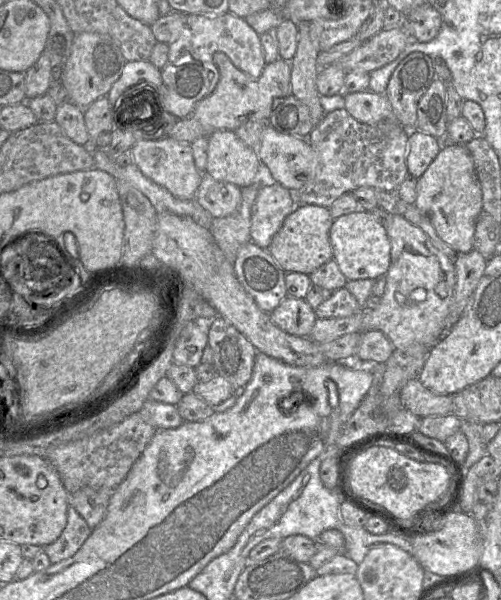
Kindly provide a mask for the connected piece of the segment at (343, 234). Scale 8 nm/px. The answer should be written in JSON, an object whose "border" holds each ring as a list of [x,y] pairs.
{"border":[[[362,210],[334,219],[330,229],[333,259],[347,280],[377,279],[385,276],[391,263],[391,244],[383,222]]]}

